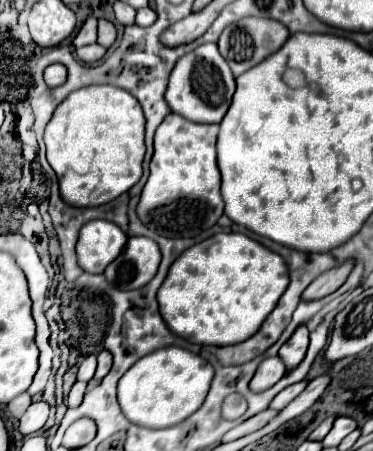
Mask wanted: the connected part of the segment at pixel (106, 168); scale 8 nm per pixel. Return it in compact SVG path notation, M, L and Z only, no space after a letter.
M113 85L73 91L53 113L45 129L47 161L59 177L59 191L73 207L99 207L129 191L141 179L145 155L145 117L139 101Z

